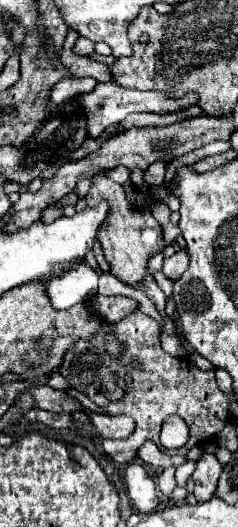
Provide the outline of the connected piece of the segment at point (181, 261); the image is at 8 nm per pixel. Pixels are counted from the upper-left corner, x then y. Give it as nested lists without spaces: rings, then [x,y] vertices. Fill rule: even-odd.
[[[181,248],[175,256],[165,260],[163,274],[171,280],[179,280],[187,268],[189,268],[189,254],[187,254],[187,248]]]

